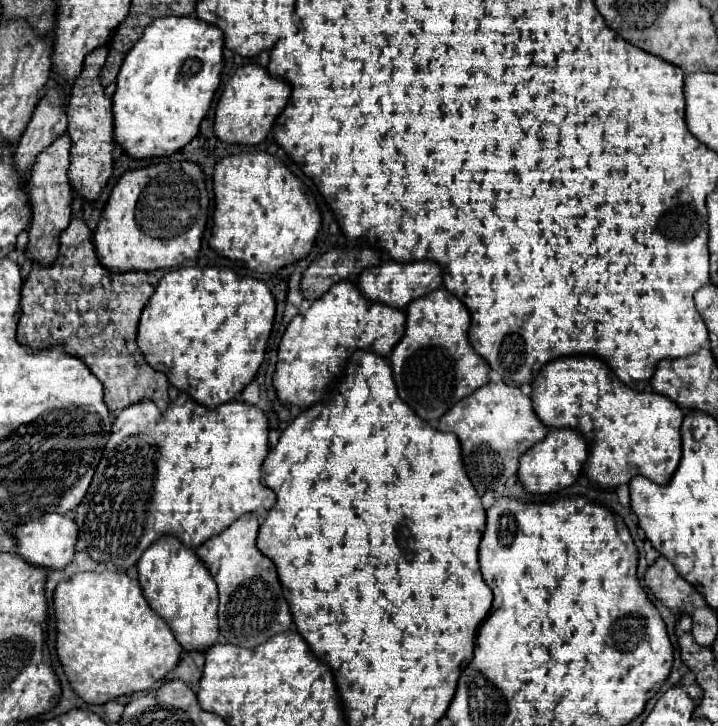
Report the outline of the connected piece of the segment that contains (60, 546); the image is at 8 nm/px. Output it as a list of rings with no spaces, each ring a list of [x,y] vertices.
[[[45,514],[37,520],[29,520],[25,524],[19,524],[13,532],[17,538],[17,554],[21,554],[25,560],[31,560],[35,566],[45,566],[45,568],[65,568],[73,556],[75,556],[75,544],[79,536],[79,528],[75,520],[71,520],[65,514]]]

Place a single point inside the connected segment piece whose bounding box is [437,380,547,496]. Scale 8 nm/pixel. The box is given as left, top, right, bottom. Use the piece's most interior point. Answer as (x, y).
(496, 425)

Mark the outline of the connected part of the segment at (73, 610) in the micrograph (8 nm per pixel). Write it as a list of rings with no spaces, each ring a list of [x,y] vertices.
[[[79,572],[57,584],[53,606],[57,616],[57,656],[73,690],[89,704],[105,704],[119,696],[149,690],[157,680],[165,678],[181,658],[183,648],[177,644],[171,628],[149,608],[139,580],[129,578],[125,572]]]

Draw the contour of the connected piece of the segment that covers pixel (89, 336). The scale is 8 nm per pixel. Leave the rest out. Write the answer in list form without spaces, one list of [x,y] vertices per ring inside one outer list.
[[[73,218],[71,224],[67,226],[67,230],[61,234],[61,248],[59,248],[59,256],[57,256],[57,260],[53,262],[53,266],[41,266],[41,264],[33,262],[31,274],[27,276],[27,280],[25,280],[25,284],[23,284],[23,290],[21,290],[21,318],[19,318],[19,326],[17,326],[17,340],[23,342],[25,346],[37,348],[37,350],[39,350],[39,348],[49,348],[49,346],[53,346],[53,344],[63,344],[69,354],[75,354],[75,356],[83,358],[83,360],[91,366],[91,372],[101,380],[101,384],[103,384],[103,388],[105,388],[105,404],[109,406],[111,412],[123,410],[125,406],[131,406],[133,402],[141,402],[141,400],[145,400],[145,398],[151,398],[151,400],[157,404],[159,410],[165,410],[167,404],[169,404],[169,394],[167,394],[167,390],[169,390],[169,380],[167,380],[167,376],[165,376],[163,372],[159,372],[159,370],[155,370],[155,368],[151,368],[151,366],[147,364],[145,354],[139,350],[139,346],[137,346],[137,342],[135,342],[141,310],[143,310],[143,306],[147,304],[147,300],[151,298],[153,290],[155,290],[155,286],[149,282],[149,274],[147,274],[147,272],[111,272],[109,268],[101,266],[101,262],[99,262],[99,258],[97,258],[97,252],[95,252],[95,246],[93,246],[91,230],[87,228],[87,222],[85,222],[83,218]]]

